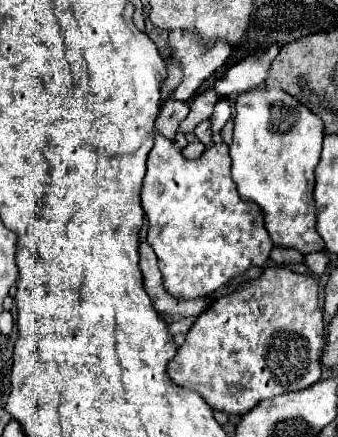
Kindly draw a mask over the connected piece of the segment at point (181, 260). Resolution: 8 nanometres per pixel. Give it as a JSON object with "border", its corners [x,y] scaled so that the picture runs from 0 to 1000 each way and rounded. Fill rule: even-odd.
{"border":[[[456,295],[456,336],[450,336],[444,355],[438,355],[438,387],[432,387],[432,405],[426,405],[426,423],[420,423],[420,474],[426,474],[426,487],[432,487],[438,510],[444,510],[444,519],[438,519],[438,551],[444,551],[444,561],[456,565],[462,584],[467,584],[467,606],[473,606],[473,620],[485,629],[485,652],[491,652],[491,661],[515,680],[533,680],[533,684],[615,680],[651,652],[669,652],[686,634],[728,625],[746,602],[787,602],[799,593],[799,574],[805,574],[811,556],[799,551],[799,538],[793,538],[793,529],[781,519],[775,483],[763,483],[763,469],[751,469],[751,460],[716,460],[716,451],[704,446],[698,423],[692,423],[692,414],[680,405],[680,359],[675,359],[675,332],[669,327],[627,327],[604,346],[604,359],[562,368],[562,364],[550,364],[538,355],[538,341],[527,336],[521,323],[485,314],[479,304],[467,304],[467,295]]]}

